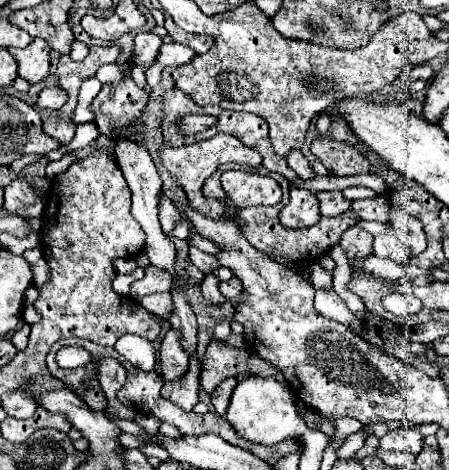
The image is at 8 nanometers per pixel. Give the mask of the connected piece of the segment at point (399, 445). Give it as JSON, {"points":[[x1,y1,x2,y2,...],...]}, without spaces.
{"points":[[398,428,398,430,392,430,386,436,382,436,380,446,384,446,386,452,412,452,412,454,418,454,422,450,422,434,418,430]]}

